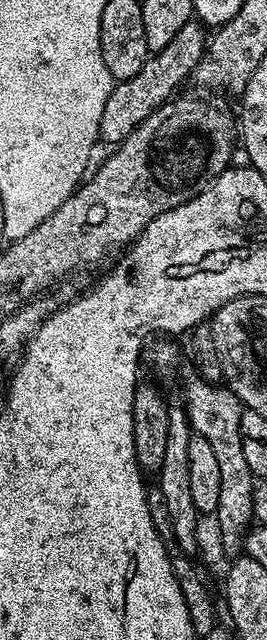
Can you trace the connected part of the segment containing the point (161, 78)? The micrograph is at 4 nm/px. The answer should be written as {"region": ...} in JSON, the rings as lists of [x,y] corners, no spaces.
{"region":[[[189,22],[168,47],[155,52],[154,58],[136,78],[113,86],[104,110],[103,130],[120,131],[119,133],[133,131],[142,121],[146,121],[146,117],[169,102],[177,94],[176,86],[199,65],[200,58],[204,55],[204,34],[205,28],[199,22]]]}

